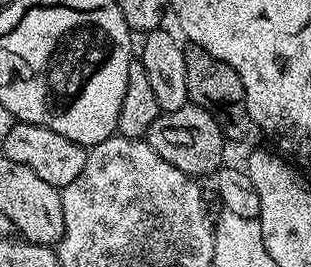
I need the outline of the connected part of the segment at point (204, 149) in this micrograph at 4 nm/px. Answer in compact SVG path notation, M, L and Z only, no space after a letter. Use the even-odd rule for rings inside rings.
M191 103L182 109L161 112L148 128L144 140L155 152L160 153L163 160L193 177L215 174L224 161L226 140L219 125L210 113Z

